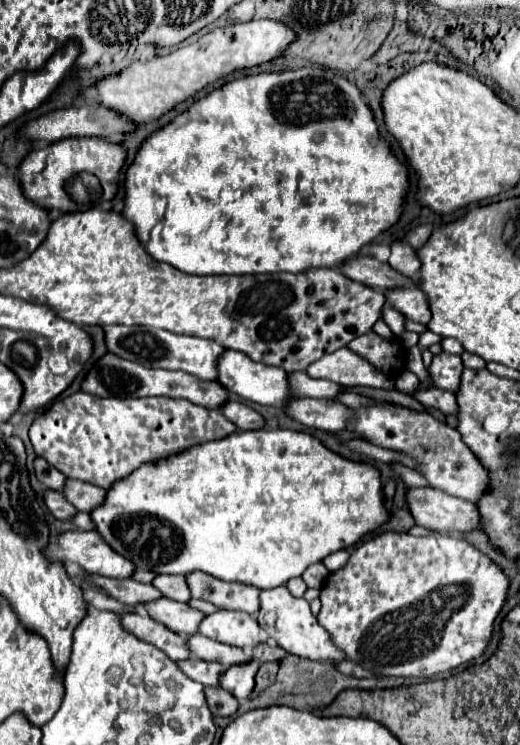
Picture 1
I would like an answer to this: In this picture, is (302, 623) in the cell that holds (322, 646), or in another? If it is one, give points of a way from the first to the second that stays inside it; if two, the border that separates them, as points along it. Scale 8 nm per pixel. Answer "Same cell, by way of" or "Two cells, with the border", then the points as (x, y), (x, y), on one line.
Same cell, by way of (310, 635)

